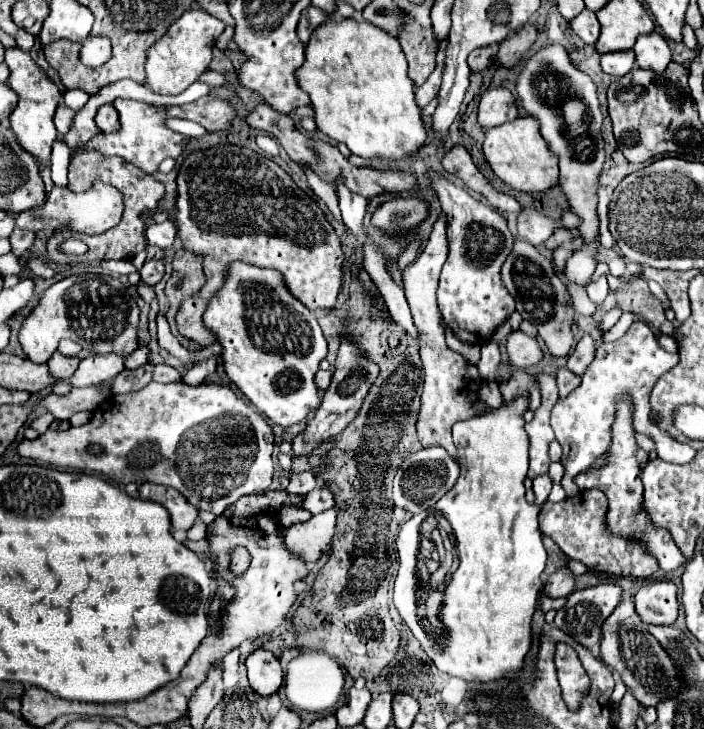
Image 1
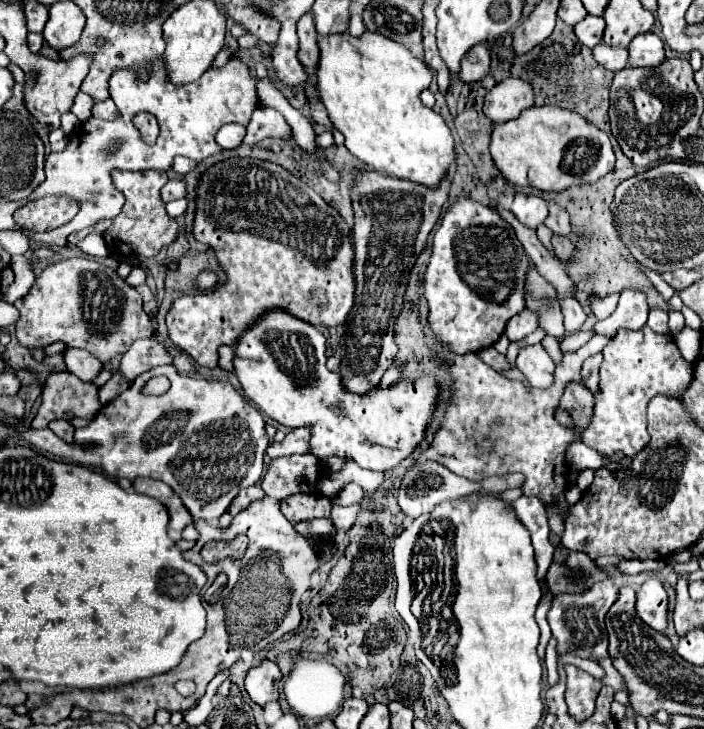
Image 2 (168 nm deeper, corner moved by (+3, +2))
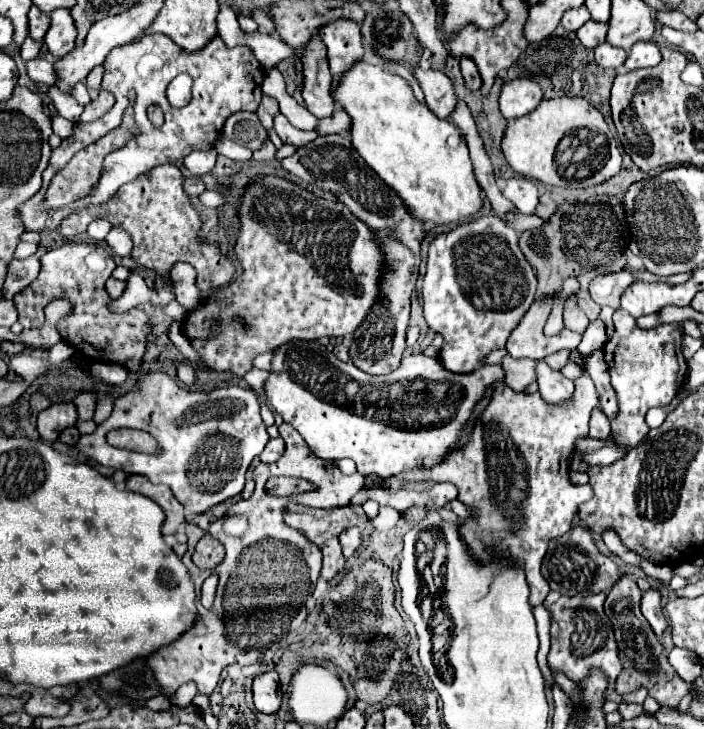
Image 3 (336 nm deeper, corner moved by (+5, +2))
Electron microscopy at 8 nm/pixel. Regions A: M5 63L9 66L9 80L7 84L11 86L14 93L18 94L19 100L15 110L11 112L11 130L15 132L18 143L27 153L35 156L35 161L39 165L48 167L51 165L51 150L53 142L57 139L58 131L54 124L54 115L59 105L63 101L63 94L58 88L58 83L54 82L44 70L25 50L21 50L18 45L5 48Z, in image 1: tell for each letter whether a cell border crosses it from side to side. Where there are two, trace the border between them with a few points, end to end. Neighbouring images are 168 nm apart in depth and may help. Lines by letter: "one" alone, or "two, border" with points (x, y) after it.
A: one

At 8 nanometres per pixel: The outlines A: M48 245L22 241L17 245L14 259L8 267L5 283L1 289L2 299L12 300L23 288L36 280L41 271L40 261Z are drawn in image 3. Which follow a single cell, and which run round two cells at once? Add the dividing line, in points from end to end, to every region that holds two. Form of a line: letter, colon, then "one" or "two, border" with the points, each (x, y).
A: two, border (38, 245), (32, 254), (14, 259)

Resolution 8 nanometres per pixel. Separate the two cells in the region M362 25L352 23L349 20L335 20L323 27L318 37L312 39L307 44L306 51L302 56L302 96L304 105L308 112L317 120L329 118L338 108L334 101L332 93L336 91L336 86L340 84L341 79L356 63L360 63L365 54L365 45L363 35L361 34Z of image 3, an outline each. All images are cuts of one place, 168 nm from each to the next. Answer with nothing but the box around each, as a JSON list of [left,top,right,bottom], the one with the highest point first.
[[318,20,365,91],[301,37,338,120]]

